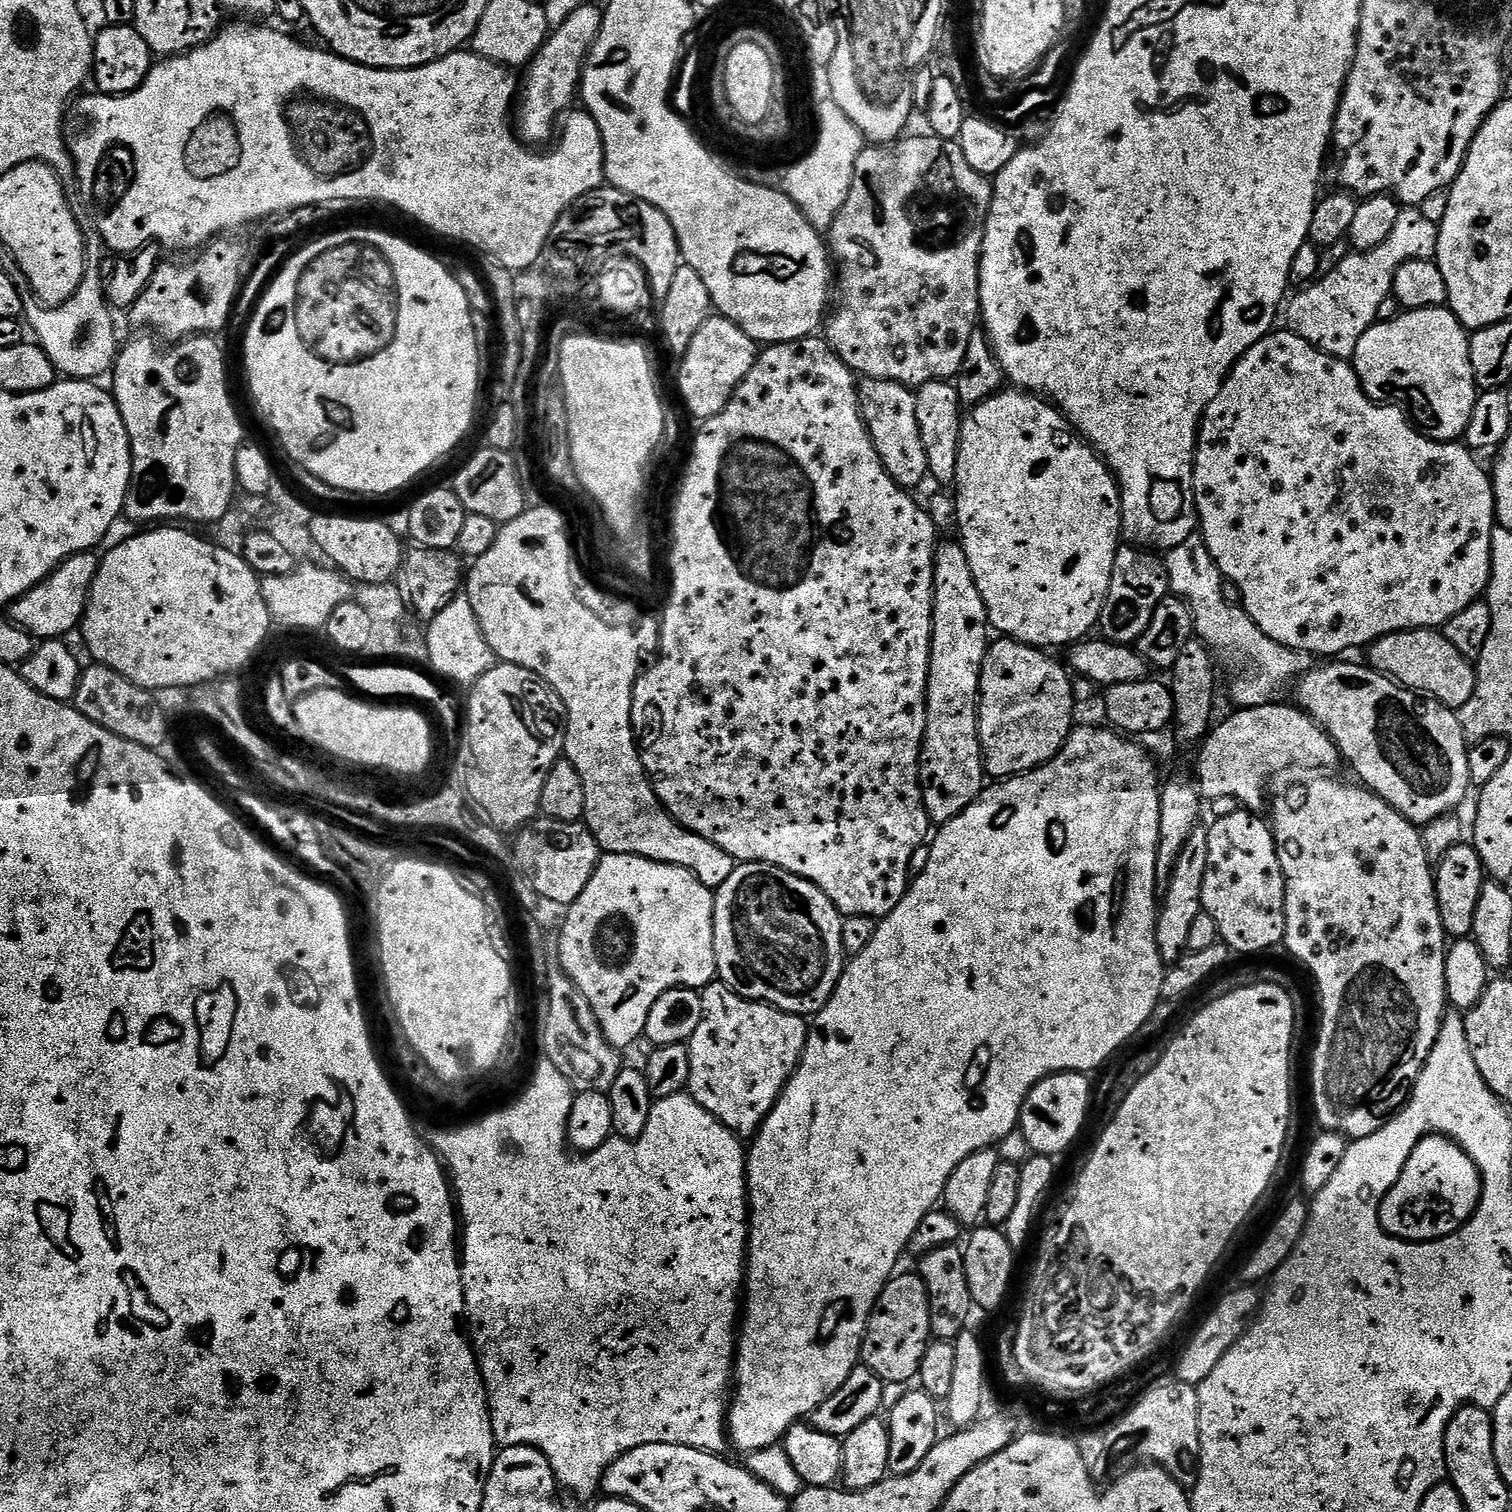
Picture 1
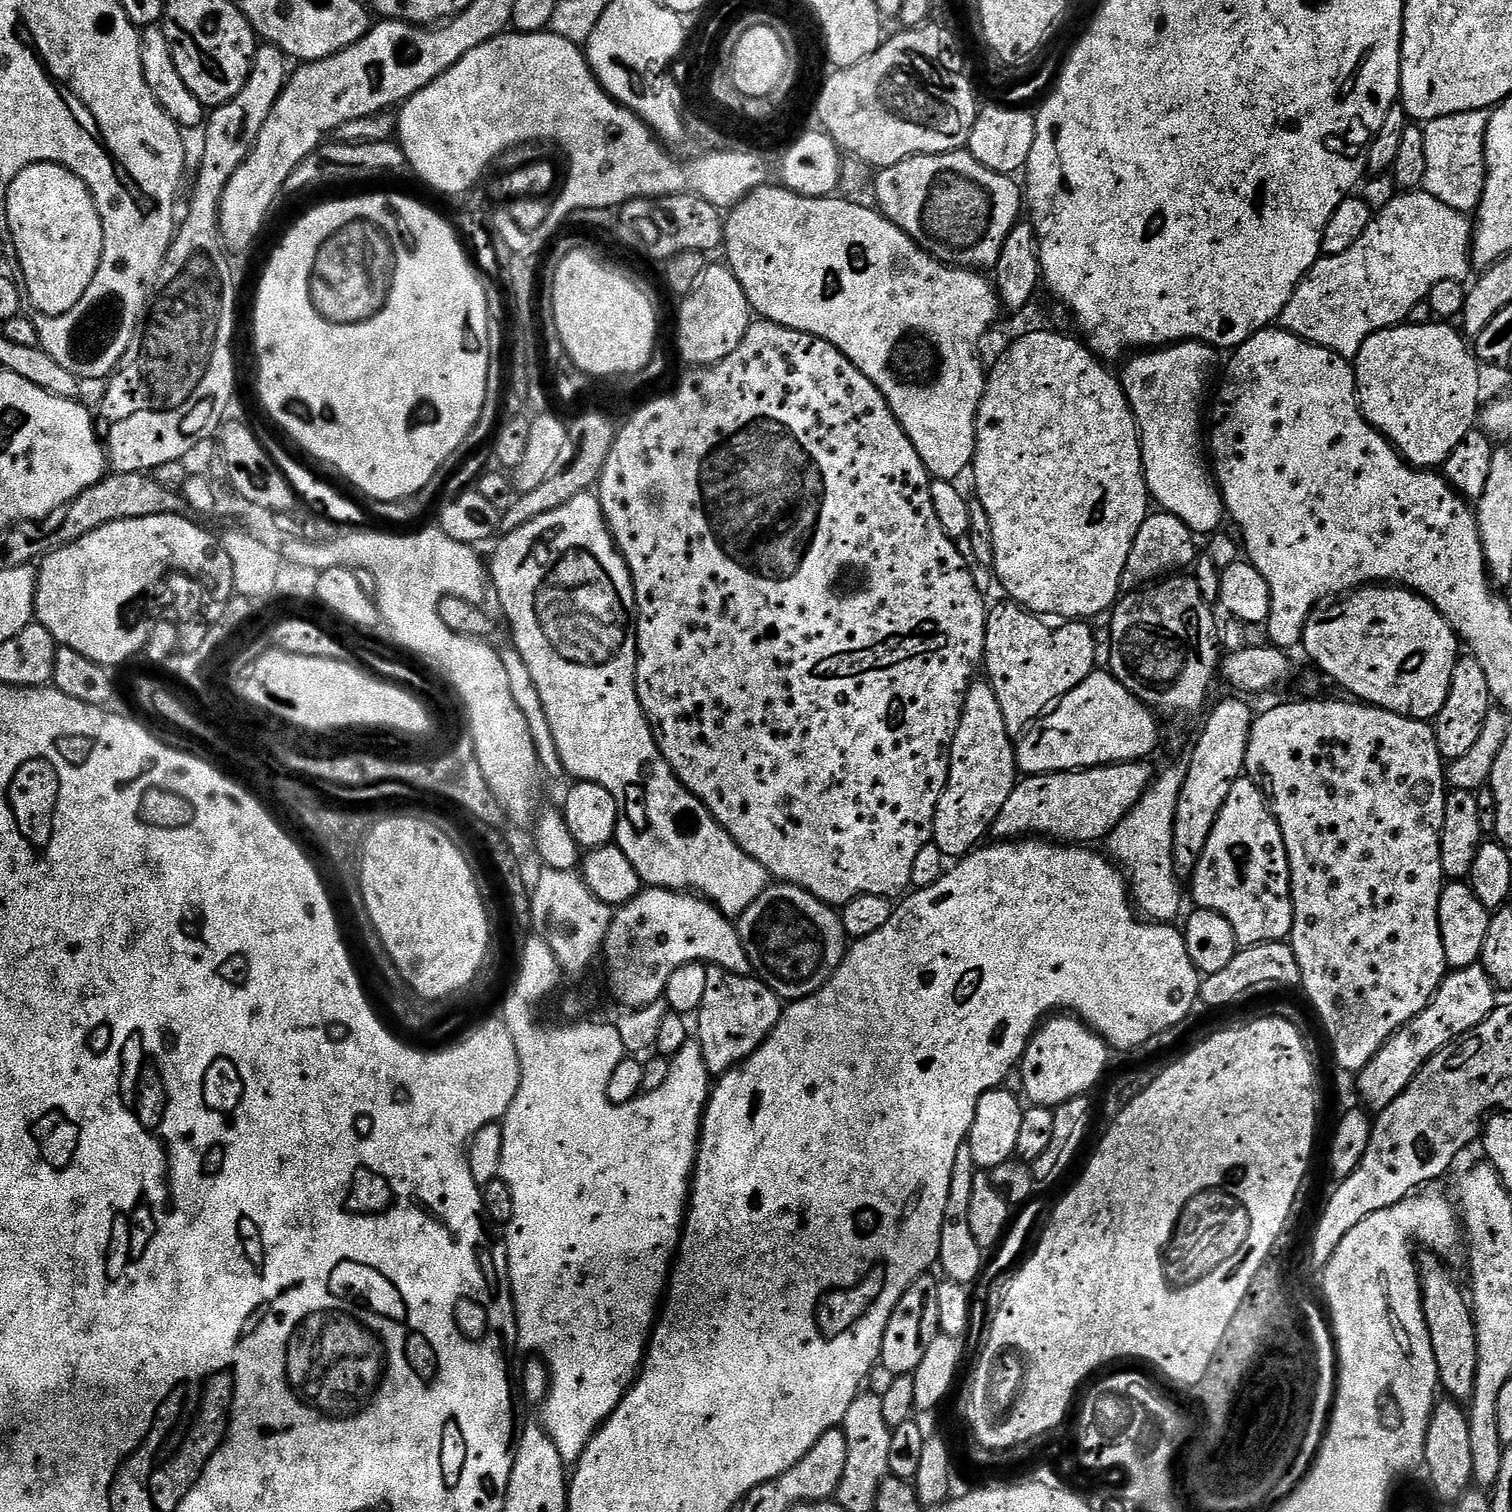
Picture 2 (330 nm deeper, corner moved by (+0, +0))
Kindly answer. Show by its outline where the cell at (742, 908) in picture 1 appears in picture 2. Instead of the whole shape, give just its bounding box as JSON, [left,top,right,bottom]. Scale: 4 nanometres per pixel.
[738,883,846,1002]

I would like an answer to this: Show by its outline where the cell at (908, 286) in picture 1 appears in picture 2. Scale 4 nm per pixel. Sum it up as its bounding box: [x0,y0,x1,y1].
[874,150,1022,270]

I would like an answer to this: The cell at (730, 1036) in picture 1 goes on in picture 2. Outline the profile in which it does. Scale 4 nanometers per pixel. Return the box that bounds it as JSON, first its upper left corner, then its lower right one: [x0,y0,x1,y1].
[698,967,781,1078]

